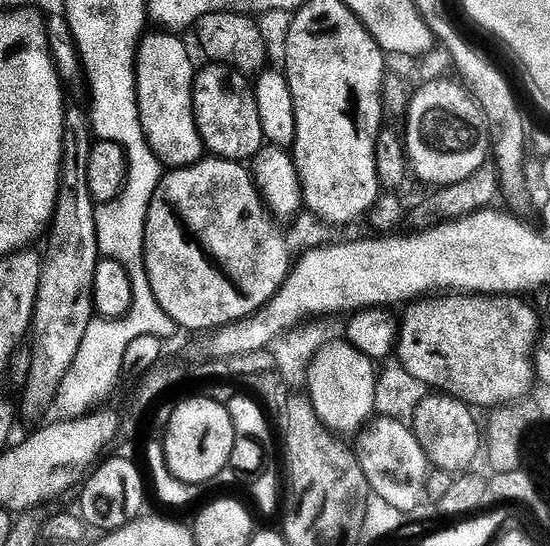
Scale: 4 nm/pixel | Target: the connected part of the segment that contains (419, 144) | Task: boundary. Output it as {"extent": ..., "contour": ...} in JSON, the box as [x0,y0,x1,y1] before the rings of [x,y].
{"extent":[403,79,491,188],"contour":[[[439,79],[421,86],[417,100],[409,104],[409,121],[403,127],[410,173],[425,184],[443,188],[463,182],[463,178],[471,178],[475,170],[486,167],[491,156],[489,124],[481,109],[482,101],[463,83],[452,84],[450,80]]]}

